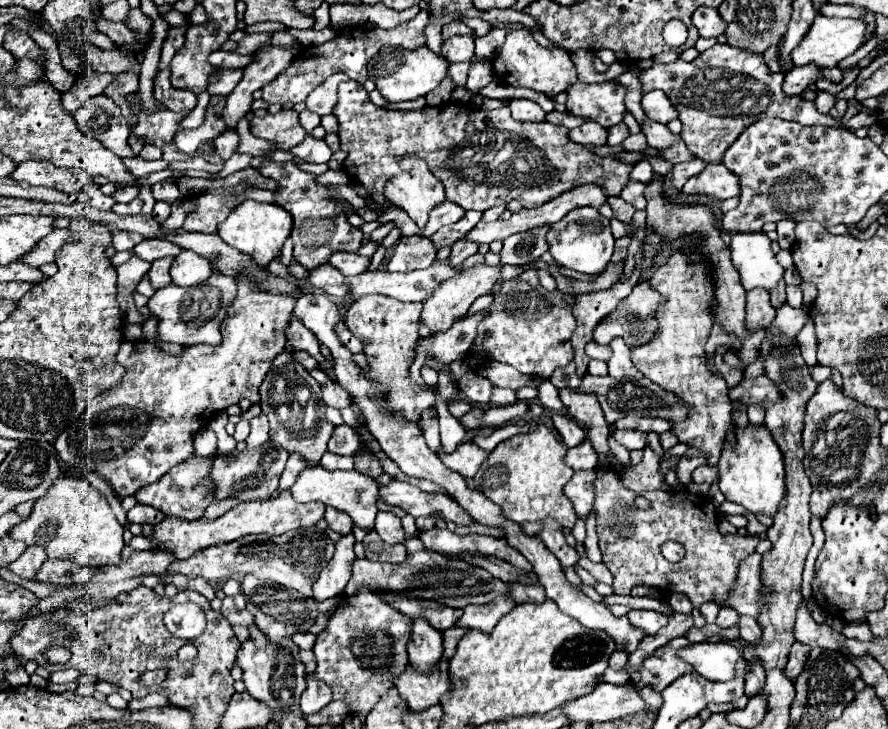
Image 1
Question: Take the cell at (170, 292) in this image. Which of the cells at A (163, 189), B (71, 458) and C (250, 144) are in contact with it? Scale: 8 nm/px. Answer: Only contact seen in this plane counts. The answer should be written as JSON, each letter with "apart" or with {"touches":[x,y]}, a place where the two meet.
{"A":"apart","B":{"touches":[220,324]},"C":"apart"}

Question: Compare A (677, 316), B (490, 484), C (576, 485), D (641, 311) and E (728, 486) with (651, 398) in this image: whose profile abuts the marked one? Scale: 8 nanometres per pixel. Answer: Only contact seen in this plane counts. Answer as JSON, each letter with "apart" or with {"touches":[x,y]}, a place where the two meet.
{"A":{"touches":[670,392]},"B":"apart","C":"apart","D":"apart","E":"apart"}

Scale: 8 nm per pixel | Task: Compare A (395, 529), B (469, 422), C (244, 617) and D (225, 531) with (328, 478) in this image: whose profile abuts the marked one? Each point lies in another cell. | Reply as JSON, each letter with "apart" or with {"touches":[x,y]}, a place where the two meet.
{"A":{"touches":[374,520]},"B":"apart","C":"apart","D":{"touches":[307,502]}}

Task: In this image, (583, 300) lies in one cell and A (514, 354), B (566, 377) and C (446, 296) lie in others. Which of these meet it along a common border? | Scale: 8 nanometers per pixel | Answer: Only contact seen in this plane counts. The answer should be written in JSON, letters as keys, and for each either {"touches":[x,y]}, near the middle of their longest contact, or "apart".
{"A":{"touches":[574,328]},"B":{"touches":[575,369]},"C":"apart"}

